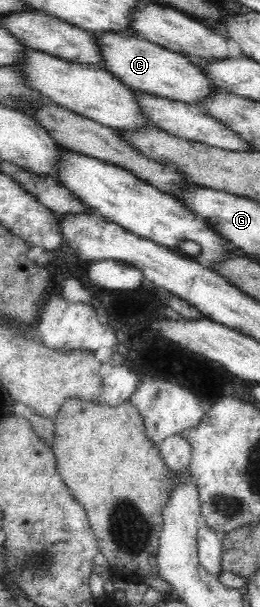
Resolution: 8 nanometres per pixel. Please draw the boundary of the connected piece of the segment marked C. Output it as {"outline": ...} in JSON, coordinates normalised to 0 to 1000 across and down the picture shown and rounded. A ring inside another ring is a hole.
{"outline":[[[354,54],[369,76],[385,82],[385,110],[423,120],[442,130],[504,148],[558,152],[612,161],[654,163],[665,168],[704,168],[754,173],[781,168],[838,147],[777,112],[754,110],[731,96],[615,77],[538,59],[462,56]]]}

